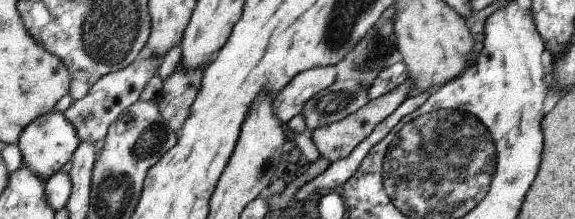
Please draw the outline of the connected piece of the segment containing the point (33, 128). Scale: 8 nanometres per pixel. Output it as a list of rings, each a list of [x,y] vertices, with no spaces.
[[[52,111],[31,122],[21,135],[18,148],[24,165],[36,173],[44,181],[61,171],[68,161],[72,161],[74,153],[81,142],[73,124],[59,111]]]

